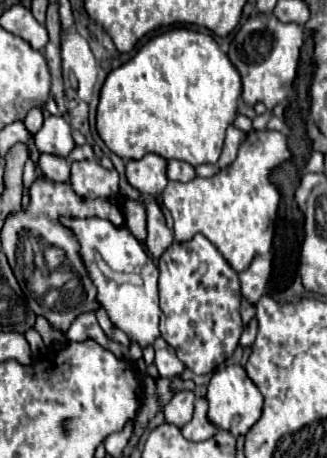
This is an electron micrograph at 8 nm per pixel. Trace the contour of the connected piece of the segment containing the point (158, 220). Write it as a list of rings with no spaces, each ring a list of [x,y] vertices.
[[[153,197],[149,203],[145,203],[147,211],[147,239],[145,247],[151,253],[151,257],[159,259],[161,253],[173,243],[173,233],[165,225],[165,215],[159,207],[159,199]]]

